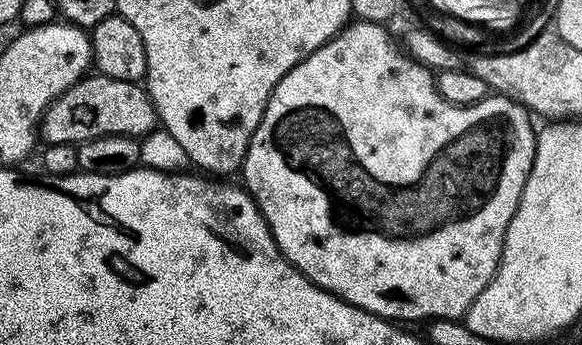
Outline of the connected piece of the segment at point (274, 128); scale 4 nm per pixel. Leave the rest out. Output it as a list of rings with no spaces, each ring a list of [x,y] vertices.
[[[367,20],[355,22],[345,26],[325,46],[319,46],[309,58],[302,59],[290,72],[286,72],[286,76],[282,76],[248,145],[242,167],[243,189],[252,195],[256,207],[262,212],[284,259],[298,272],[305,274],[314,285],[329,290],[351,306],[377,314],[379,318],[399,320],[401,323],[423,323],[437,318],[463,319],[482,288],[490,284],[500,267],[504,237],[516,214],[520,197],[526,188],[526,180],[536,159],[538,134],[535,129],[532,131],[533,119],[524,106],[500,93],[493,93],[478,100],[478,104],[469,106],[442,100],[433,71],[408,57],[398,45],[397,39],[395,42],[384,31],[385,27],[381,23]]]

